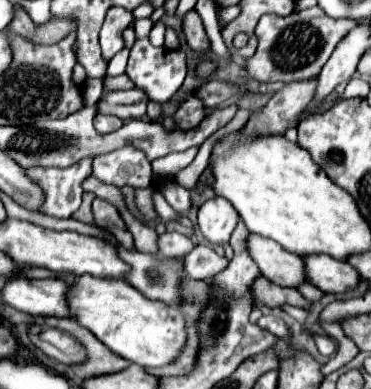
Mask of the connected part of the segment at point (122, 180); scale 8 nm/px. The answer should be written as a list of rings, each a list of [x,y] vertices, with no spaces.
[[[122,147],[92,161],[92,177],[114,187],[148,187],[152,183],[152,167],[142,151]]]

